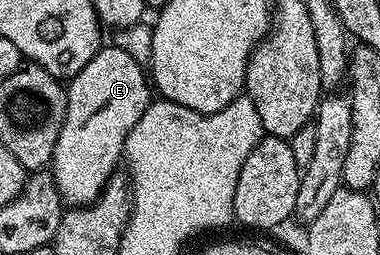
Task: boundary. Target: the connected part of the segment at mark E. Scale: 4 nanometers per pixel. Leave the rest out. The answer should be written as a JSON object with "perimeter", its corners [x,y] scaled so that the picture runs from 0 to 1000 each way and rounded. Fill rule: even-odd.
{"perimeter":[[[292,173],[263,184],[258,208],[224,251],[224,267],[179,318],[174,361],[174,455],[166,459],[163,502],[142,565],[129,675],[142,690],[155,776],[168,804],[195,816],[250,792],[271,757],[284,706],[305,678],[308,643],[313,635],[316,647],[324,620],[321,596],[337,522],[397,396],[397,345],[374,247],[350,231],[350,220],[313,176]]]}

